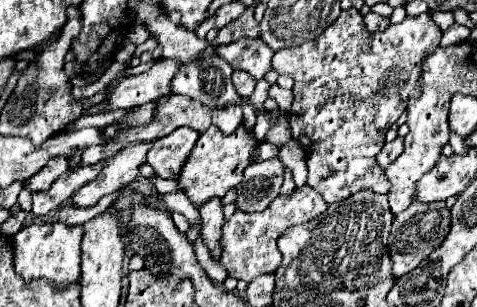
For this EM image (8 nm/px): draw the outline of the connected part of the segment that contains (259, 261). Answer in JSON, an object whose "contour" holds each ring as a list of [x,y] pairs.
{"contour":[[[304,184],[302,188],[296,188],[292,192],[292,196],[278,196],[276,200],[272,200],[270,208],[266,208],[264,212],[240,212],[236,210],[230,220],[224,222],[222,228],[222,236],[220,236],[220,248],[222,248],[222,256],[220,256],[220,264],[226,268],[228,276],[236,278],[236,280],[254,280],[258,274],[264,272],[274,272],[280,266],[280,250],[276,246],[276,238],[290,226],[308,222],[312,218],[316,218],[318,214],[322,214],[328,208],[328,204],[324,202],[324,198],[312,190],[308,184]]]}

